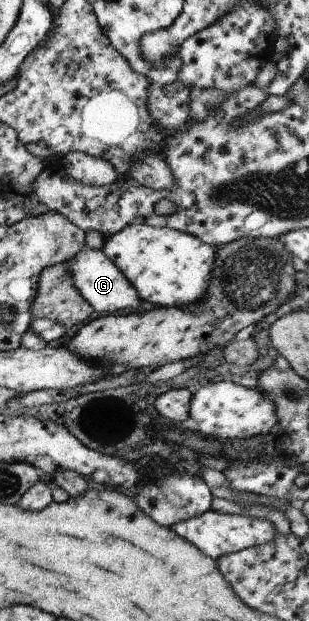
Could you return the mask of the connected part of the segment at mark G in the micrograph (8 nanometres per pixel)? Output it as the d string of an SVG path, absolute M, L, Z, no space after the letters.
M83 247L79 255L71 257L67 262L67 269L73 275L75 287L79 289L79 294L87 299L87 303L93 307L97 313L119 313L119 311L128 311L127 309L137 309L142 305L143 299L131 285L131 281L123 275L111 259L102 250L91 250Z

